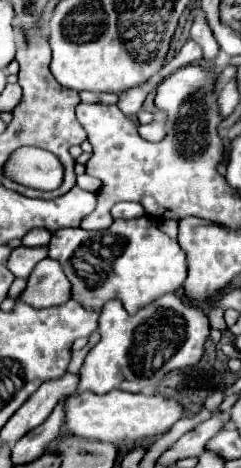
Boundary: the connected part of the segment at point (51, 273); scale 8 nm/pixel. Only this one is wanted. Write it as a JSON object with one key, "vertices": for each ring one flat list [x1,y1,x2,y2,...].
{"vertices":[[50,258,40,260,34,266,18,300,30,304,32,308,50,308,70,300,70,282,64,276,62,266]]}

